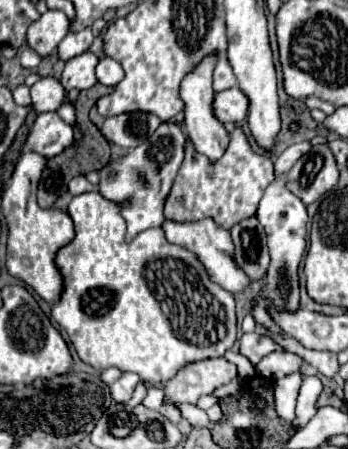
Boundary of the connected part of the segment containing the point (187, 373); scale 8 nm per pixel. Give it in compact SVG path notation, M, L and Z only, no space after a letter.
M225 358L191 362L163 384L165 400L159 412L167 416L173 424L179 424L181 420L181 412L177 408L179 404L197 404L201 396L211 394L217 388L229 384L235 376L237 376L235 364L227 362Z

